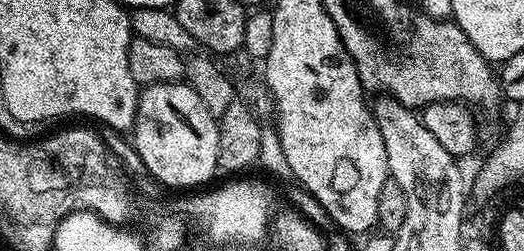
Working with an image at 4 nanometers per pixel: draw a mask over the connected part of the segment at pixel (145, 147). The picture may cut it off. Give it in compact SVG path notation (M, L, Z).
M186 81L148 83L140 90L133 144L149 173L164 188L199 187L217 175L219 125L205 101Z

